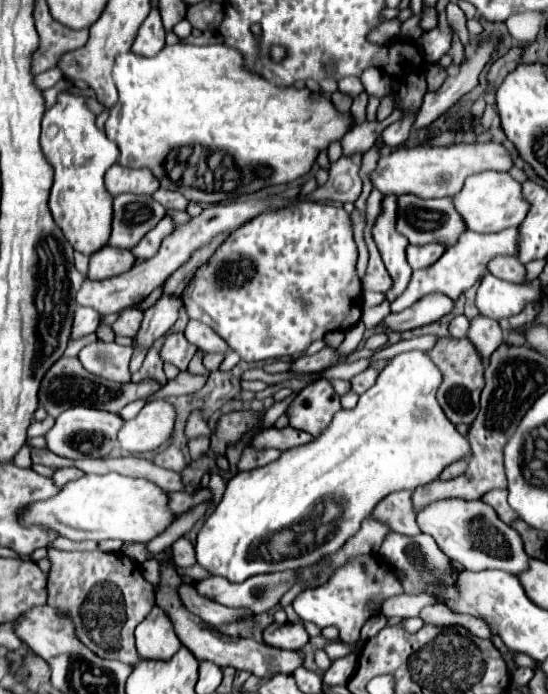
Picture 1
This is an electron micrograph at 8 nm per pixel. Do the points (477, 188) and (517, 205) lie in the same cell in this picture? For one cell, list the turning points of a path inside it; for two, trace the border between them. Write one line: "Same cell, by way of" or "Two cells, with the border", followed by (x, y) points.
Same cell, by way of (507, 189)

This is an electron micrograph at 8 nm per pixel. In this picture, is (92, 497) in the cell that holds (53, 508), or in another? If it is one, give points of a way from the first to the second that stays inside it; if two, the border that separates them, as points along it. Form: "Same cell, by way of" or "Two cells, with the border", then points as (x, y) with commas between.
Same cell, by way of (74, 504)

